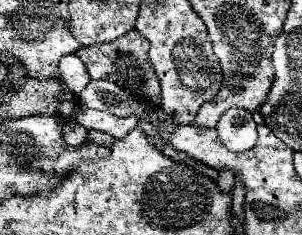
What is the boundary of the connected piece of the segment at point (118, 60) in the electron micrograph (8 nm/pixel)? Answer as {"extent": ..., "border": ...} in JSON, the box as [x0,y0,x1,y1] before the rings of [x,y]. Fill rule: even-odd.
{"extent":[77,30,161,104],"border":[[[129,30],[125,36],[119,36],[117,40],[111,40],[105,44],[95,44],[93,48],[81,48],[77,52],[77,56],[83,60],[83,64],[87,66],[93,80],[99,80],[99,78],[113,80],[115,84],[123,86],[125,90],[129,90],[135,96],[147,96],[147,98],[157,96],[157,104],[159,104],[161,88],[159,88],[155,70],[147,58],[147,52],[149,52],[149,42],[137,30]]]}

